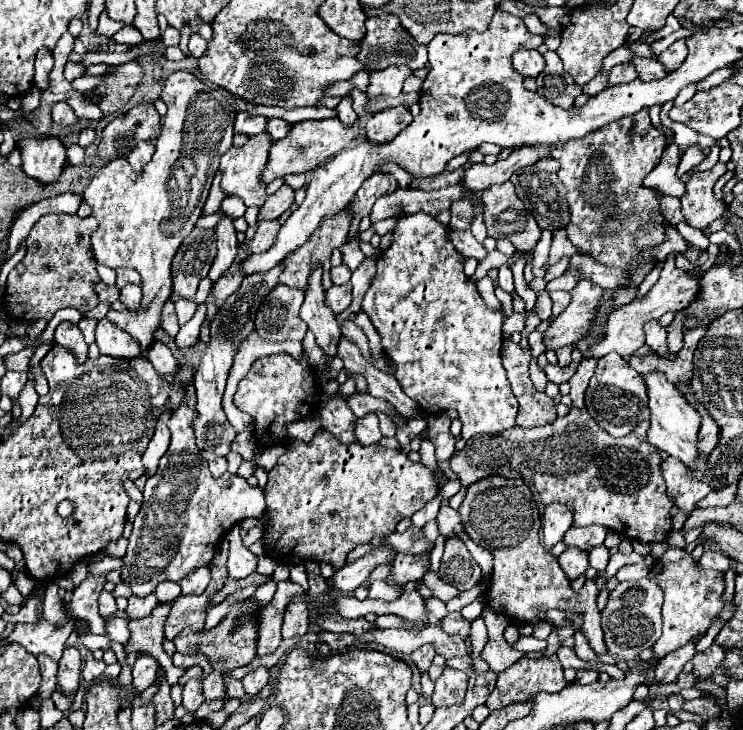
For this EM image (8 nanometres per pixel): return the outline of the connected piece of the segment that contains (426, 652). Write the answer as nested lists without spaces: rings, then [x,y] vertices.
[[[424,644],[424,646],[420,646],[416,652],[412,652],[412,660],[414,660],[414,664],[418,666],[418,670],[422,670],[422,672],[426,672],[428,668],[430,668],[430,664],[432,664],[432,658],[434,658],[434,646],[432,644]]]

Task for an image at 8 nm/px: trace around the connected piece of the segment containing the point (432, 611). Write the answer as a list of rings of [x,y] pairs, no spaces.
[[[428,598],[426,600],[426,608],[428,608],[428,614],[430,614],[430,624],[434,622],[434,624],[438,624],[448,612],[446,612],[446,604],[442,602],[442,600],[438,600],[438,598]]]

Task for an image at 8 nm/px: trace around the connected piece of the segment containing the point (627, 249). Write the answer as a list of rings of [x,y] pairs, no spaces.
[[[642,108],[634,116],[626,116],[610,126],[586,134],[578,142],[566,142],[560,148],[552,150],[552,158],[560,162],[558,178],[568,190],[568,206],[570,206],[570,224],[566,228],[570,242],[582,252],[590,254],[594,260],[606,266],[628,266],[634,258],[642,254],[646,248],[660,246],[664,242],[664,216],[660,214],[660,198],[664,194],[644,188],[642,180],[650,174],[650,170],[658,164],[662,152],[666,148],[666,138],[660,130],[650,124],[648,110]]]

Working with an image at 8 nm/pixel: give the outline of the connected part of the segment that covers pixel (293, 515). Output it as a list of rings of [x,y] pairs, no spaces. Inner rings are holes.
[[[318,430],[310,444],[292,440],[286,452],[278,458],[268,474],[266,494],[266,552],[278,562],[320,562],[326,560],[334,568],[342,568],[346,554],[358,544],[368,544],[374,536],[388,536],[396,530],[402,518],[410,518],[422,510],[426,502],[434,500],[440,492],[440,478],[432,468],[408,460],[400,450],[390,450],[380,444],[362,446],[360,442],[342,444],[330,432]]]

